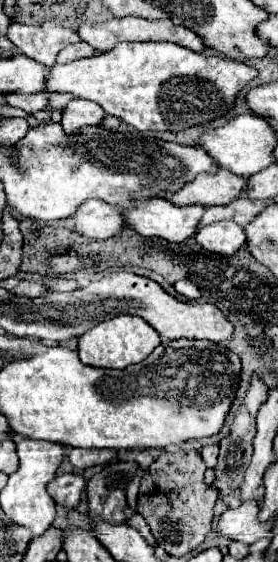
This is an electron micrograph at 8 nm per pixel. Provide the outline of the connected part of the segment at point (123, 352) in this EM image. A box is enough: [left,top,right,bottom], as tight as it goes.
[78,315,160,369]

